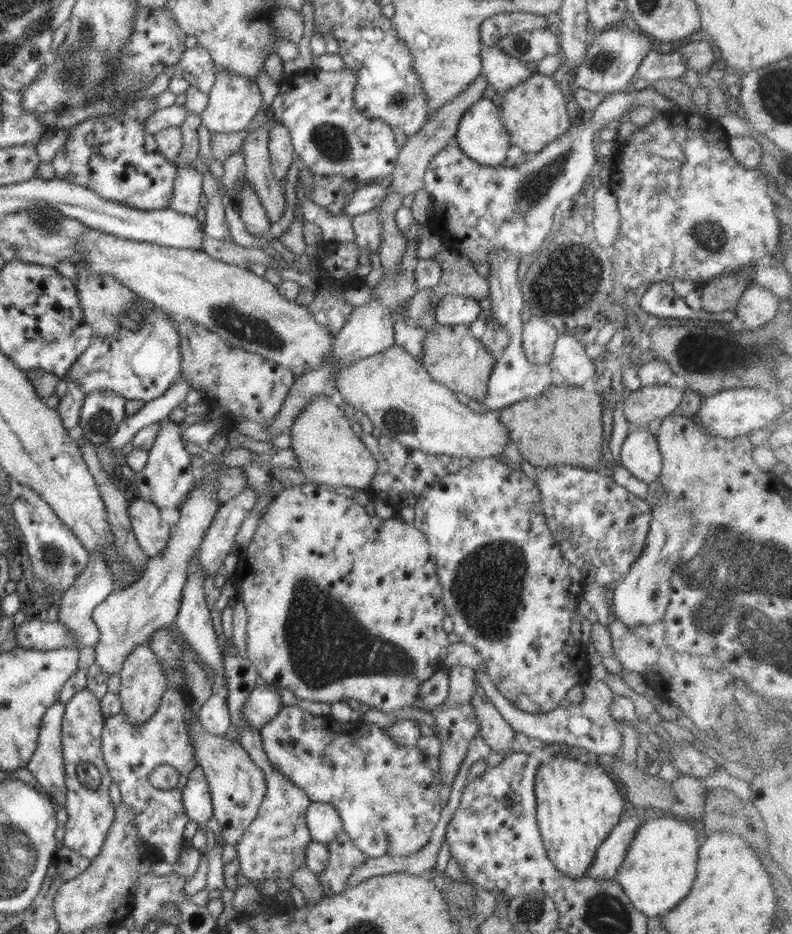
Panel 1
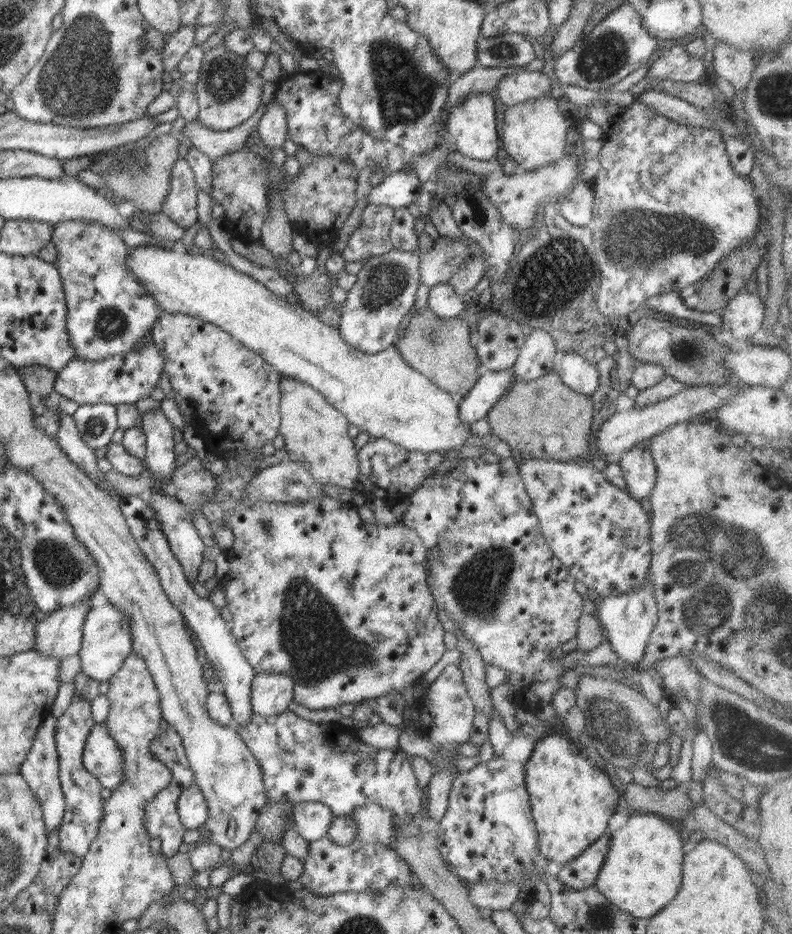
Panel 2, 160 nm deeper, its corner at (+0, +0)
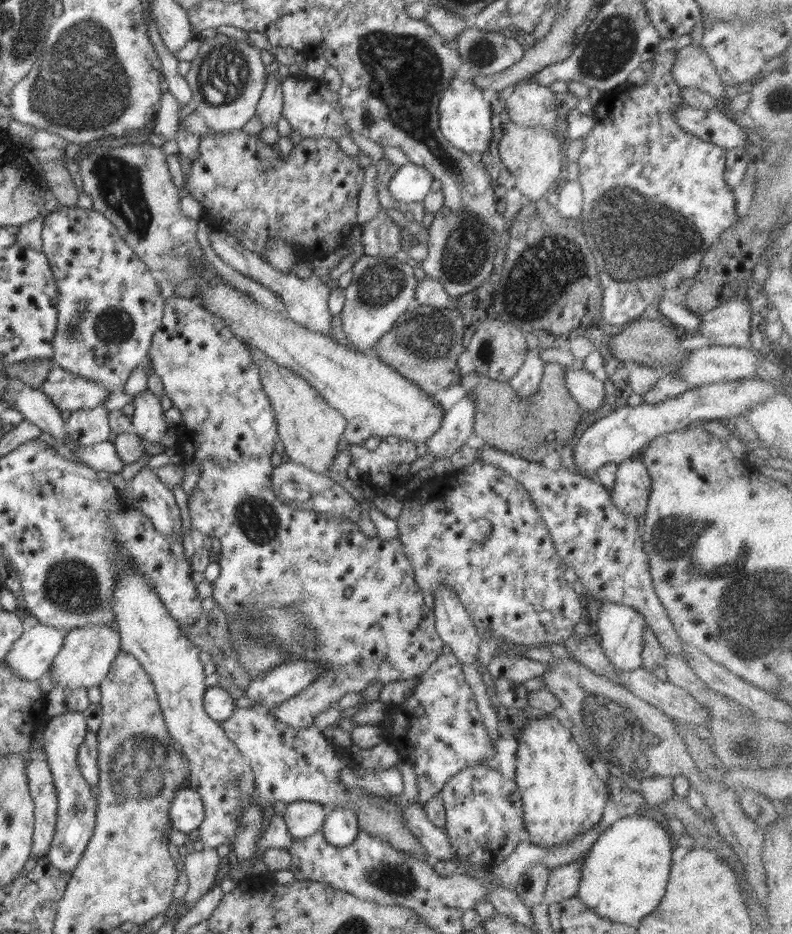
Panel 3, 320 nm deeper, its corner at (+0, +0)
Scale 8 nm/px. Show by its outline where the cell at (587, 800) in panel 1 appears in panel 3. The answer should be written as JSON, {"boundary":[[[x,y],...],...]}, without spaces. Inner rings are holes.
{"boundary":[[[552,717],[546,718],[545,720],[530,721],[530,723],[526,724],[520,731],[520,738],[518,740],[518,750],[516,750],[515,755],[517,769],[515,782],[521,796],[525,830],[528,831],[532,844],[536,844],[536,846],[540,846],[540,848],[556,848],[556,846],[562,846],[564,842],[570,842],[570,839],[574,838],[576,835],[584,834],[587,830],[592,829],[594,825],[598,824],[598,822],[603,819],[602,813],[604,812],[606,801],[611,795],[609,787],[598,779],[591,765],[591,761],[595,757],[593,747],[588,752],[582,752],[578,747],[578,744],[574,741],[570,730],[562,727],[561,724]]]}

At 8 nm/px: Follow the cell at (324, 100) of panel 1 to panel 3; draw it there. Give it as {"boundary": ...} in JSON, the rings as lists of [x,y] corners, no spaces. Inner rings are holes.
{"boundary":[[[288,75],[283,88],[283,111],[282,115],[294,130],[298,130],[303,138],[331,138],[338,142],[342,136],[350,136],[353,133],[348,128],[341,113],[341,106],[338,100],[339,94],[331,91],[322,78],[309,78]]]}

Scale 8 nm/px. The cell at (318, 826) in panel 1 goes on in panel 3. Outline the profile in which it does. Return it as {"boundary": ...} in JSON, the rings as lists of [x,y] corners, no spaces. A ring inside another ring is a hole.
{"boundary":[[[296,801],[290,803],[283,815],[288,832],[294,839],[301,839],[320,831],[327,813],[317,802]]]}

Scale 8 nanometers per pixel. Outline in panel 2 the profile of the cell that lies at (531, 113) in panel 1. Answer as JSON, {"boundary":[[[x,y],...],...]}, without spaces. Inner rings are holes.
{"boundary":[[[547,94],[536,100],[507,106],[504,126],[500,134],[501,150],[506,152],[519,167],[530,172],[558,162],[564,155],[566,133],[570,126],[570,116],[558,108],[558,94]]]}

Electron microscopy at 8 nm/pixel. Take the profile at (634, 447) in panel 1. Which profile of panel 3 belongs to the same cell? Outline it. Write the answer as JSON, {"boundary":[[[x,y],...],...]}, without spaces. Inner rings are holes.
{"boundary":[[[628,458],[618,464],[614,486],[611,488],[611,499],[616,508],[624,514],[632,514],[636,520],[646,512],[648,498],[650,498],[652,481],[646,466],[641,459]]]}

